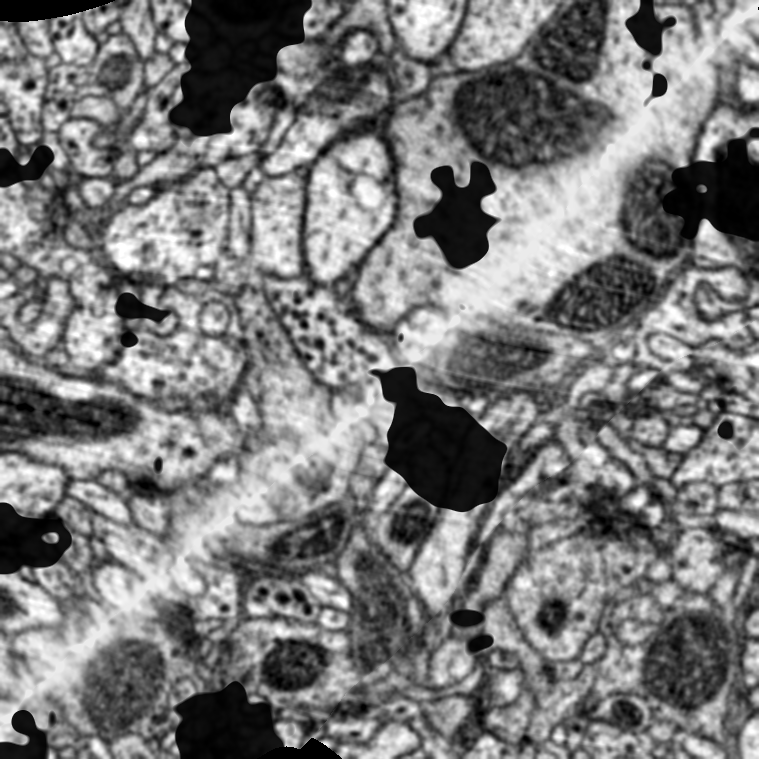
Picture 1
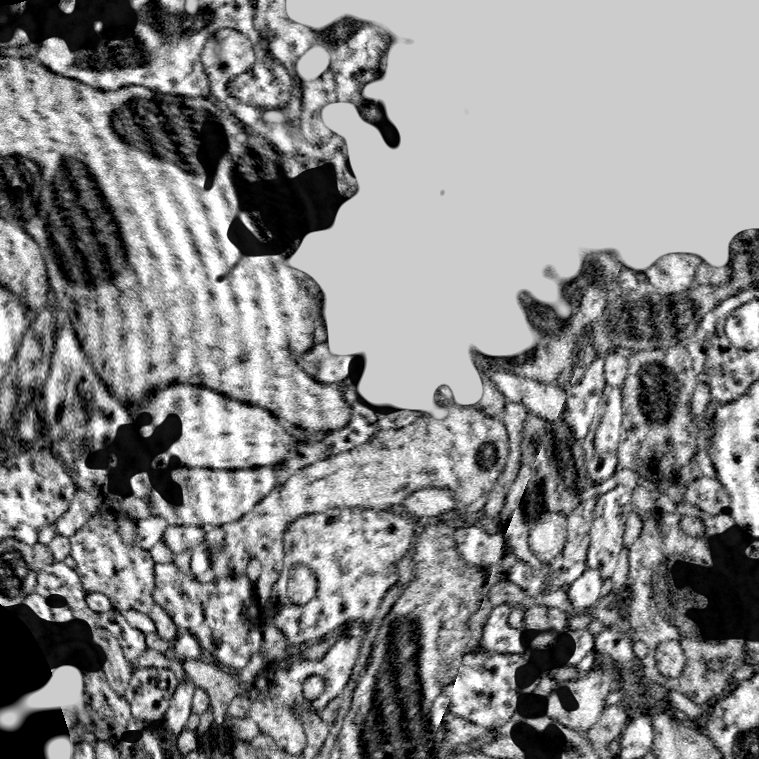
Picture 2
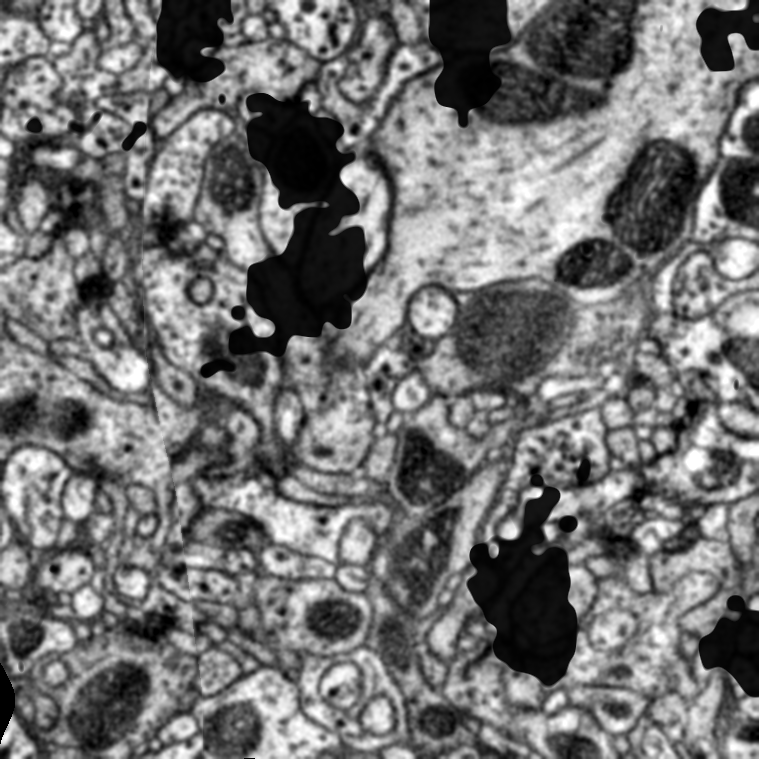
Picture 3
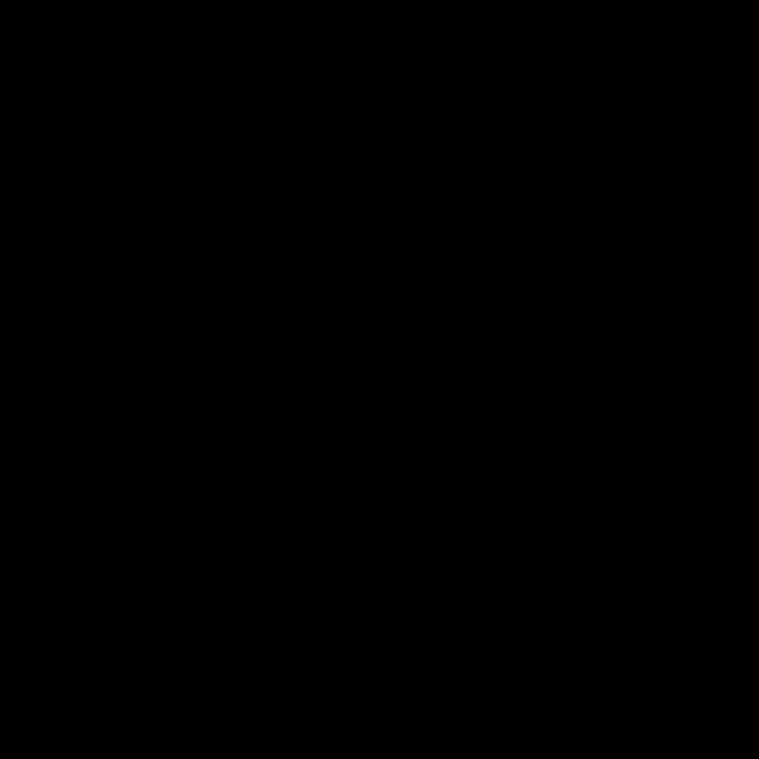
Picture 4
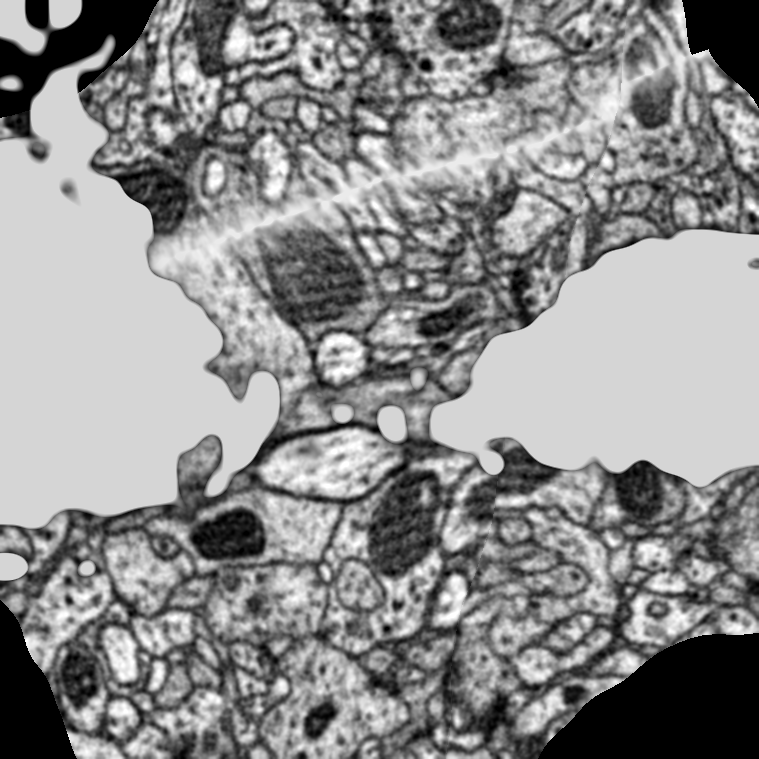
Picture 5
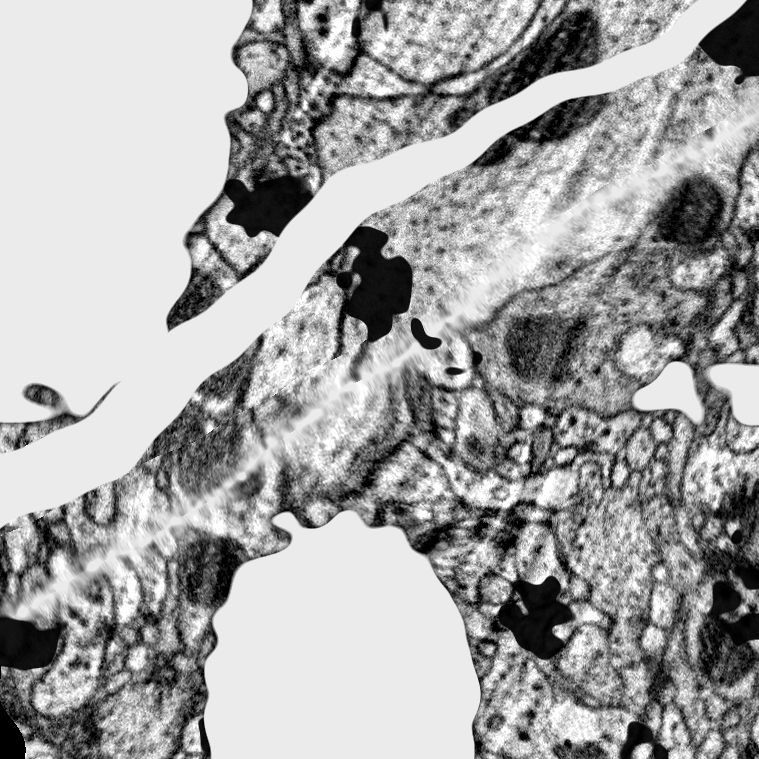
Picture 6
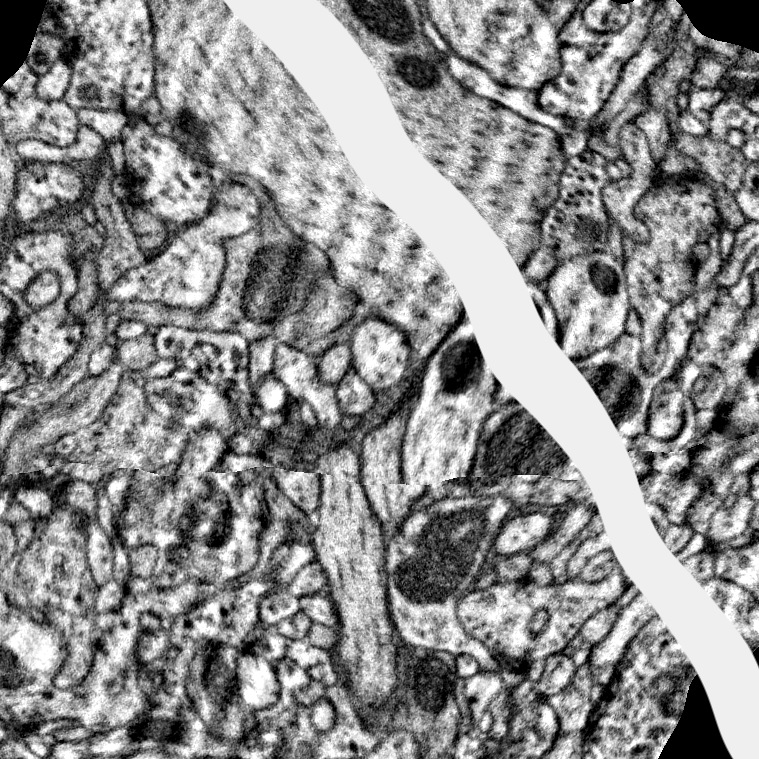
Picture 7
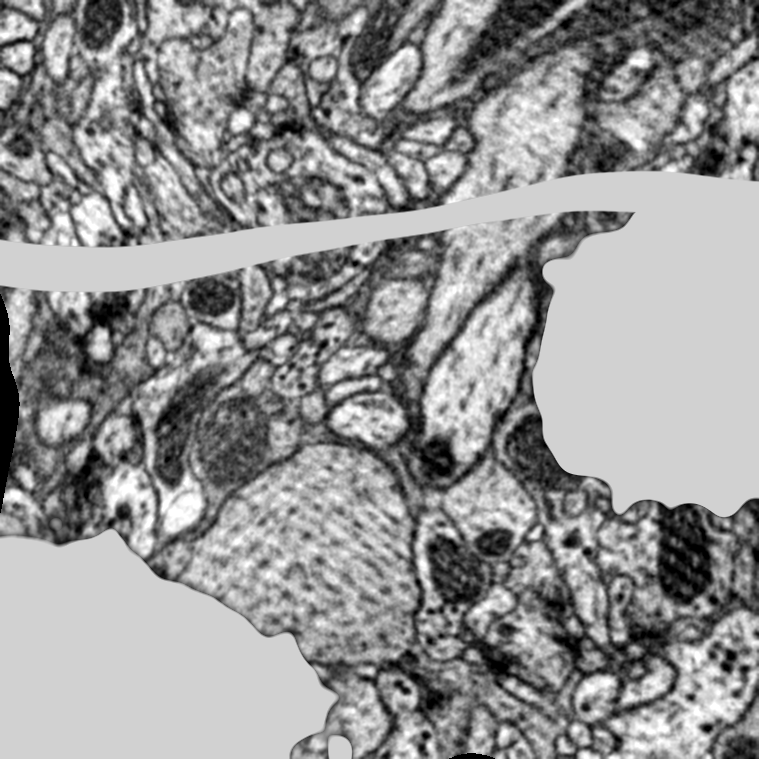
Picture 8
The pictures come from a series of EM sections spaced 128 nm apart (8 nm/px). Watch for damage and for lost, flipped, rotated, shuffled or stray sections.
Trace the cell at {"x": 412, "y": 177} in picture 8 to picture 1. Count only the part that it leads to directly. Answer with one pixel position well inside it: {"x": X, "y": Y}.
{"x": 188, "y": 362}

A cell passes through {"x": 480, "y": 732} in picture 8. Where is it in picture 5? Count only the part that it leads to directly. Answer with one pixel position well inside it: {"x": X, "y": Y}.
{"x": 191, "y": 594}

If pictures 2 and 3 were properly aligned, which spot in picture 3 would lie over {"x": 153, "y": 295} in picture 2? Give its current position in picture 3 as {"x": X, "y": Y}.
{"x": 471, "y": 146}

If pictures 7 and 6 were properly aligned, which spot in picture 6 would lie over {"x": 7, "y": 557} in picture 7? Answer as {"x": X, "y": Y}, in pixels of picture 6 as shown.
{"x": 630, "y": 682}

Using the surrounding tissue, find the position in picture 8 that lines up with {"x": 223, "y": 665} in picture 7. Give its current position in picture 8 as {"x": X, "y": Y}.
{"x": 364, "y": 85}

